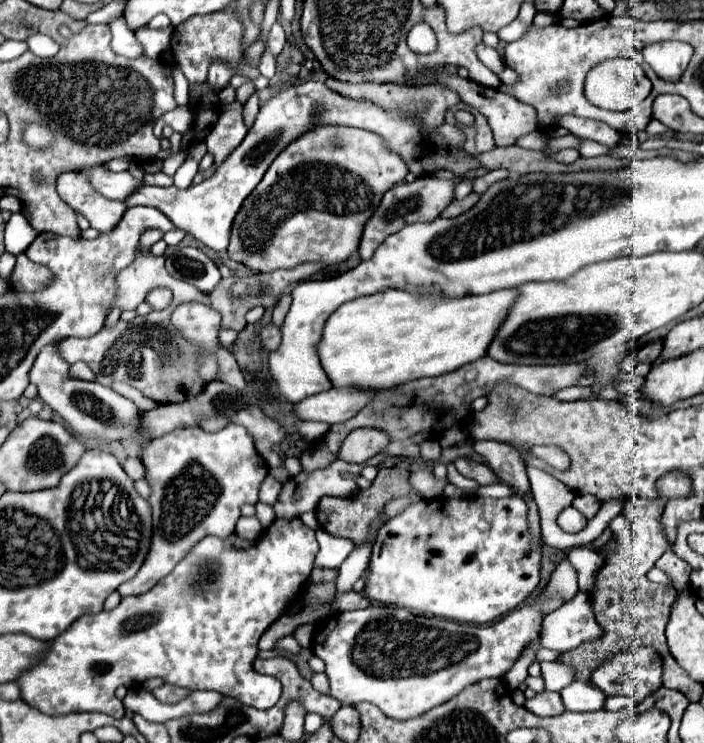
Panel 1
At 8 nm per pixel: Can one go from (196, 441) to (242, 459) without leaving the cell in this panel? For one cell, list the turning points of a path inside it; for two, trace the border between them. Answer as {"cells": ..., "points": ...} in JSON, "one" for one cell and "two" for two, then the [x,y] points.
{"cells":"one","points":[[219,452]]}

